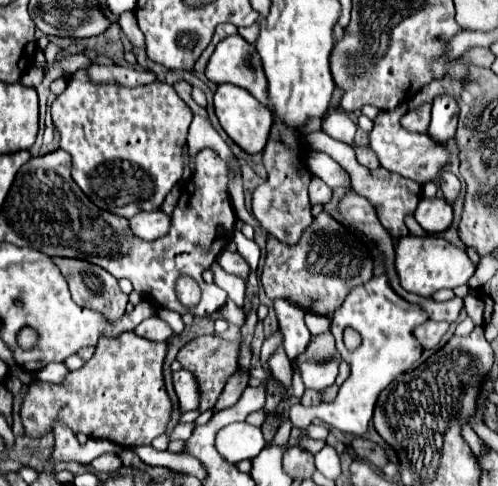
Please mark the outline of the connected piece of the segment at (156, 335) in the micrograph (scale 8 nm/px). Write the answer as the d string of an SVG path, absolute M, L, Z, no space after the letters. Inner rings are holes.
M151 317L149 321L143 321L141 325L137 325L135 333L149 341L167 341L173 335L169 325L165 325L165 321L161 321L159 317Z

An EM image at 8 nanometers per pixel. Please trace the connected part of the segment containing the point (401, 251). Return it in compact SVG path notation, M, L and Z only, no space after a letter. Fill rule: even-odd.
M401 237L395 245L395 267L405 291L413 291L421 297L431 297L439 289L455 289L465 285L475 273L475 267L465 251L445 241L443 237Z

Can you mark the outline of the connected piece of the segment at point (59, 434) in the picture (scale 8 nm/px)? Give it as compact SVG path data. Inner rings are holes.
M59 421L53 427L53 435L55 435L55 451L53 458L60 461L79 461L79 463L91 463L95 457L99 457L101 453L115 453L119 455L121 451L125 451L127 447L119 447L113 445L111 441L103 441L103 439L89 439L85 445L81 445L75 437L75 433L61 425Z

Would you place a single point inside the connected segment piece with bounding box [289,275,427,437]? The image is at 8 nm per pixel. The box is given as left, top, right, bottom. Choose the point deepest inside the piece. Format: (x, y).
(385, 322)

